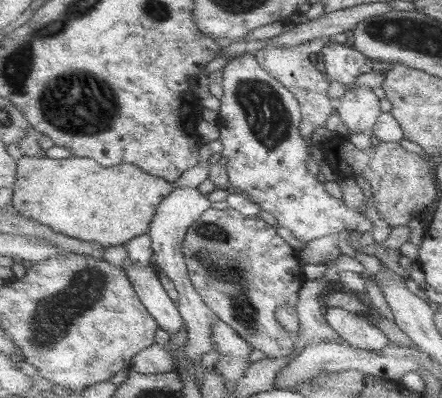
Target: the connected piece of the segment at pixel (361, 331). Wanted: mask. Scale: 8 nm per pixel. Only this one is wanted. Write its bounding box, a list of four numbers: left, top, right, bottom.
[325,307,390,351]

